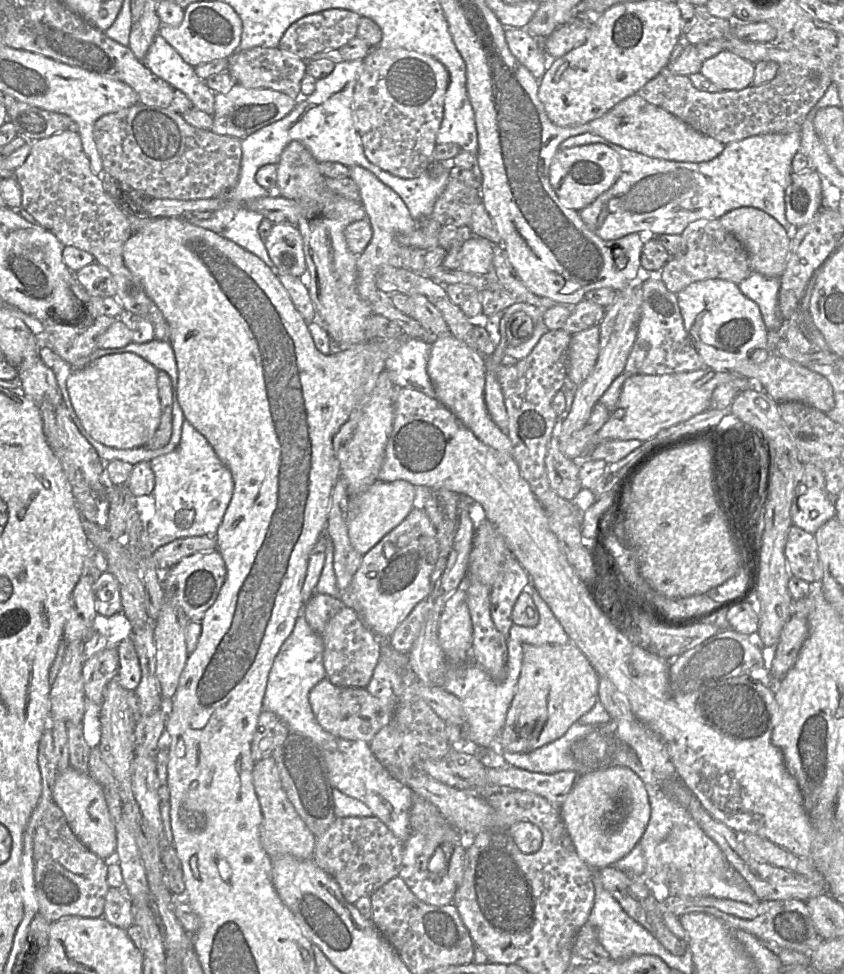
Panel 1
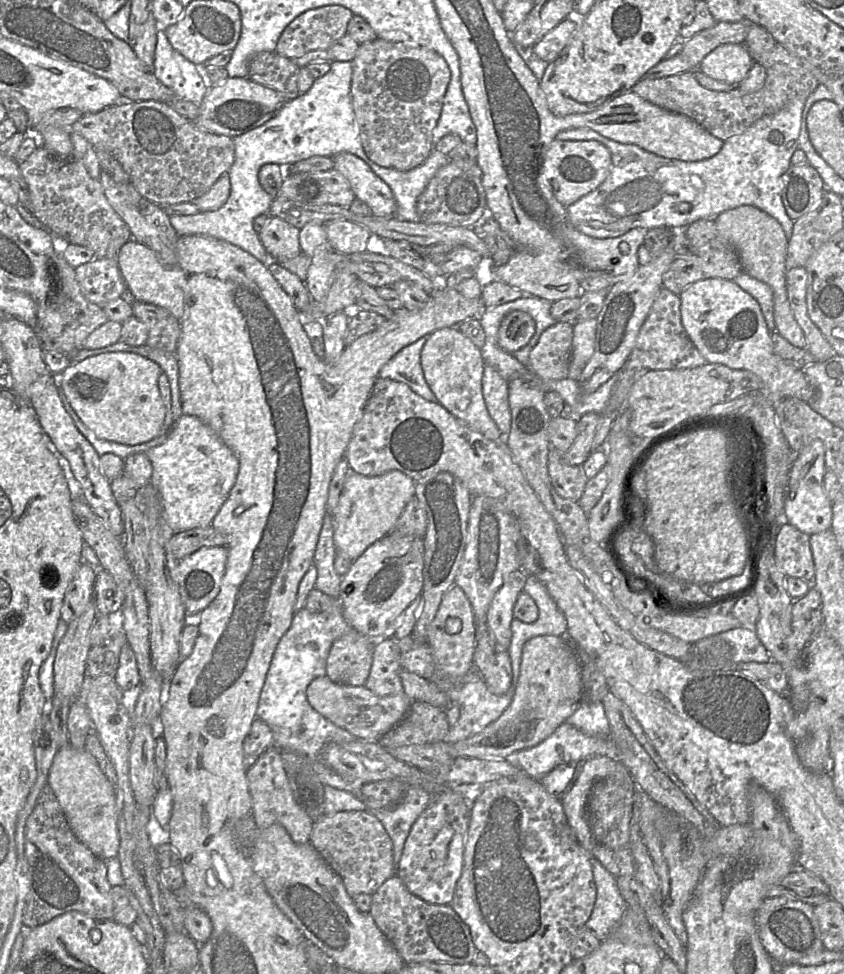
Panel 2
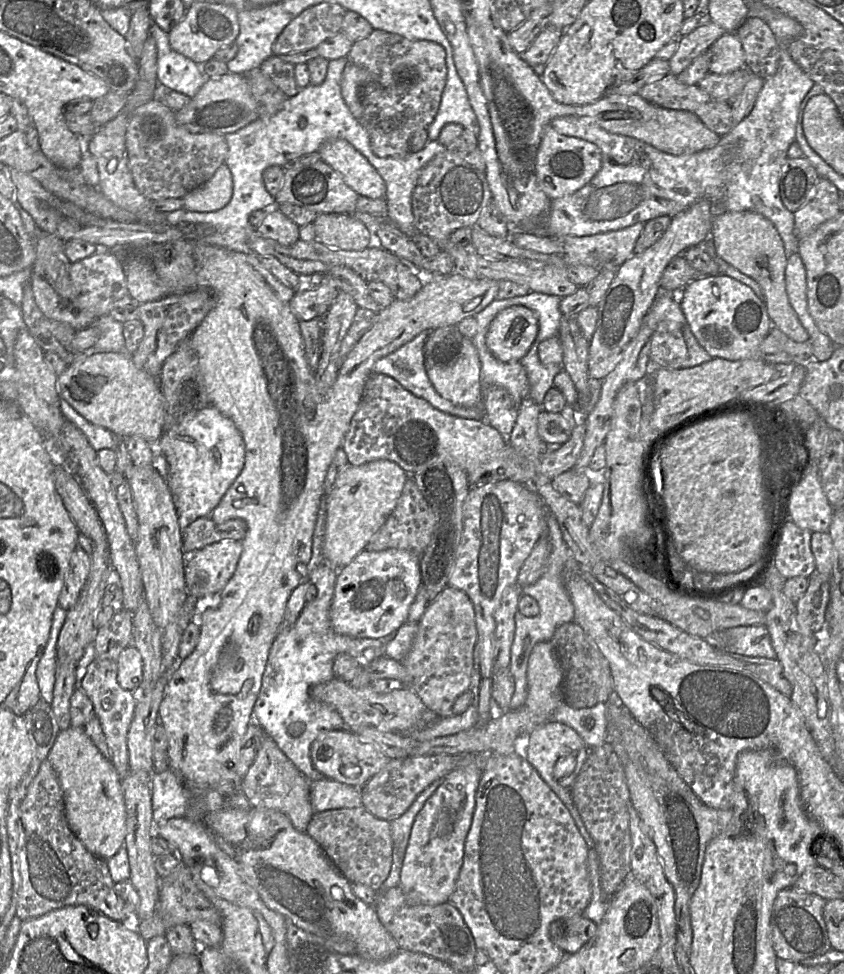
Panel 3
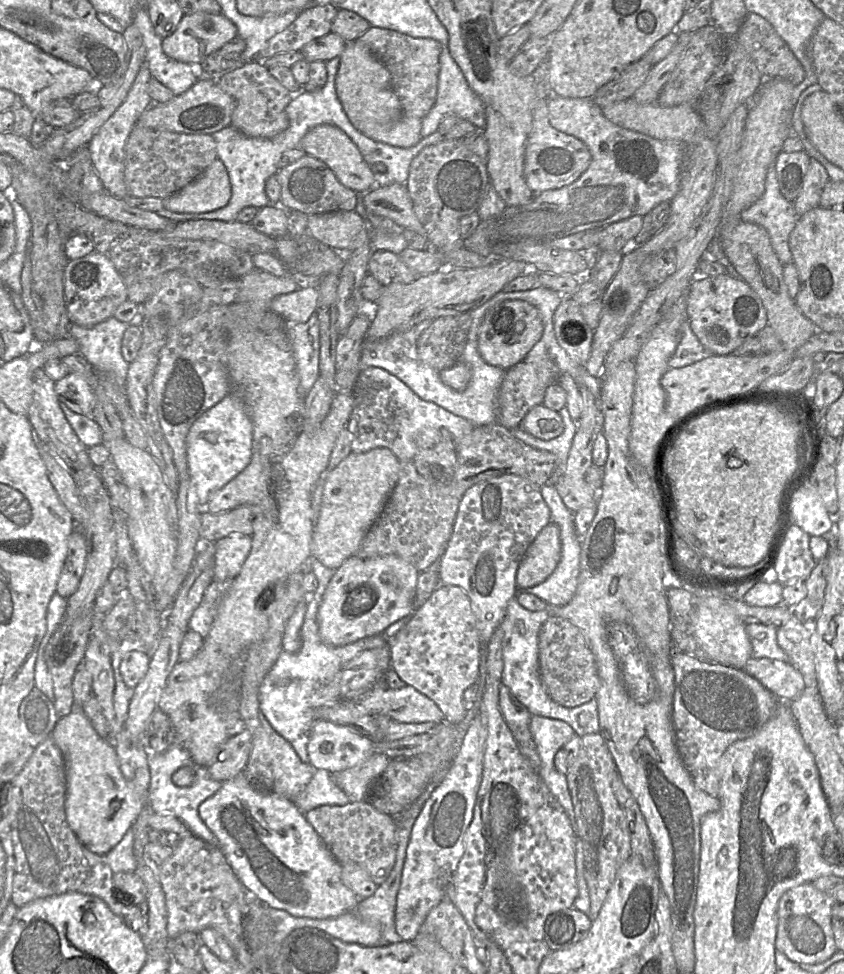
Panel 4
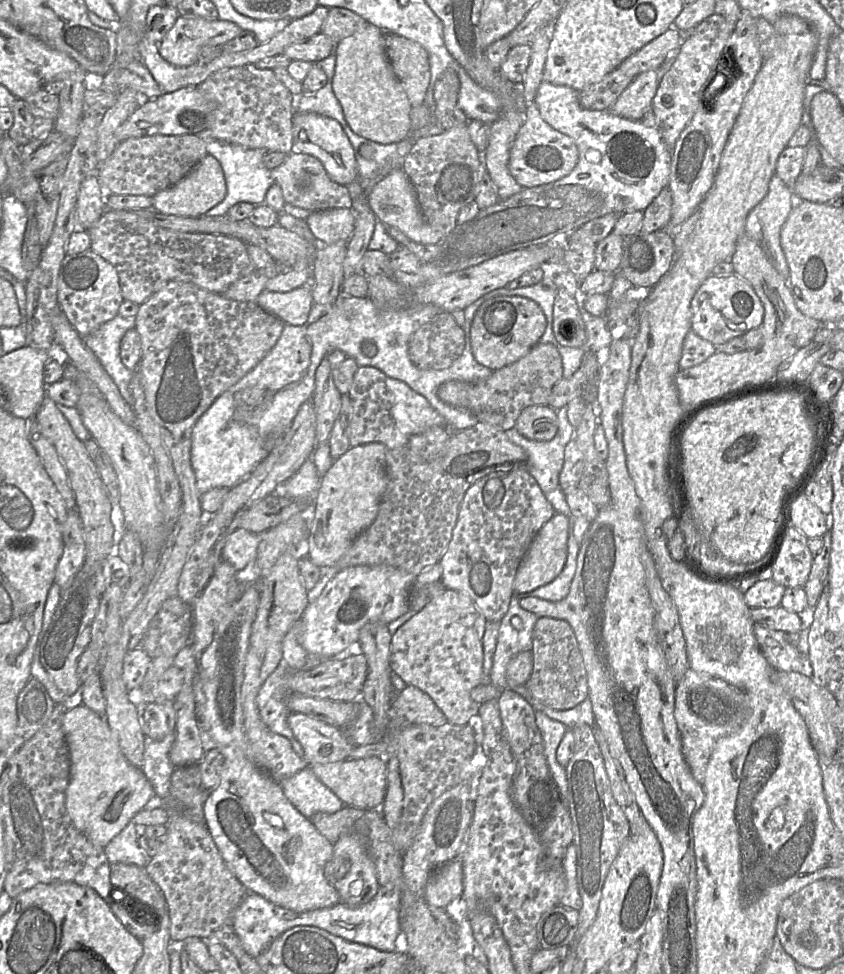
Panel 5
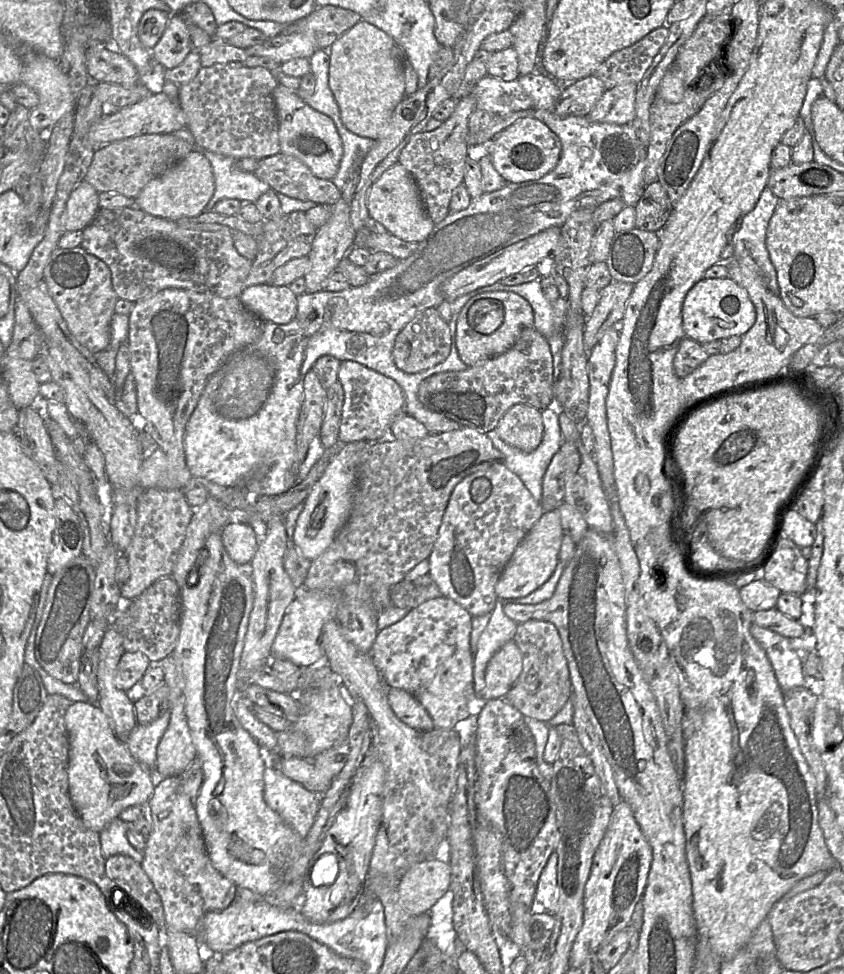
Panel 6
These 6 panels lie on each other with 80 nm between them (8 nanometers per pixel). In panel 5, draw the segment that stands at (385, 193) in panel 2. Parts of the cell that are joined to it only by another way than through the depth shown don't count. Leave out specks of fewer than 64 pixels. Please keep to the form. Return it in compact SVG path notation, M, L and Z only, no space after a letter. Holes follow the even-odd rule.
M295 112L292 118L292 152L316 157L334 182L348 185L359 179L355 150L340 123L314 112Z

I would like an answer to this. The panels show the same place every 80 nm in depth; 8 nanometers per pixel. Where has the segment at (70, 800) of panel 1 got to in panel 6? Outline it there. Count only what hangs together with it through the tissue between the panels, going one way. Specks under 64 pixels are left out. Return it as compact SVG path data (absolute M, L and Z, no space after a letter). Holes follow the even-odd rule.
M72 702L65 714L70 750L68 791L84 825L99 833L129 806L146 804L158 783L152 773L130 753L115 734L110 720L97 703Z

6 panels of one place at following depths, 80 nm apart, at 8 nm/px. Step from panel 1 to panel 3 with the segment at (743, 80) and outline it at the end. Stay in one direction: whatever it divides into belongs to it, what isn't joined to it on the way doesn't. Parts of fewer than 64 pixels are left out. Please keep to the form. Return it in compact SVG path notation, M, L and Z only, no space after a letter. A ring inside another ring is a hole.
M726 33L710 48L709 72L728 74L746 66L746 57L737 33Z

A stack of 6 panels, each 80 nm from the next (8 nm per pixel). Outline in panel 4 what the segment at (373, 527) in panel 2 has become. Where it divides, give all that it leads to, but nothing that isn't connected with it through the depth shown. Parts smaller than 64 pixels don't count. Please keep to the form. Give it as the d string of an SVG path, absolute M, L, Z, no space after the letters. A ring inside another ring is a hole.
M374 448L364 453L350 452L326 474L321 511L312 534L312 554L319 562L336 571L358 552L397 484L399 469L399 460L389 449Z

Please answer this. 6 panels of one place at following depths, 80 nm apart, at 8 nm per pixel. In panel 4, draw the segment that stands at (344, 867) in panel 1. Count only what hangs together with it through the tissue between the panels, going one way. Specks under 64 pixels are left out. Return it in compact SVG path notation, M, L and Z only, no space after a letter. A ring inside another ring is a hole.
M368 801L345 806L321 806L305 814L307 822L340 863L354 861L362 866L377 884L389 876L396 857L396 820L375 809Z

